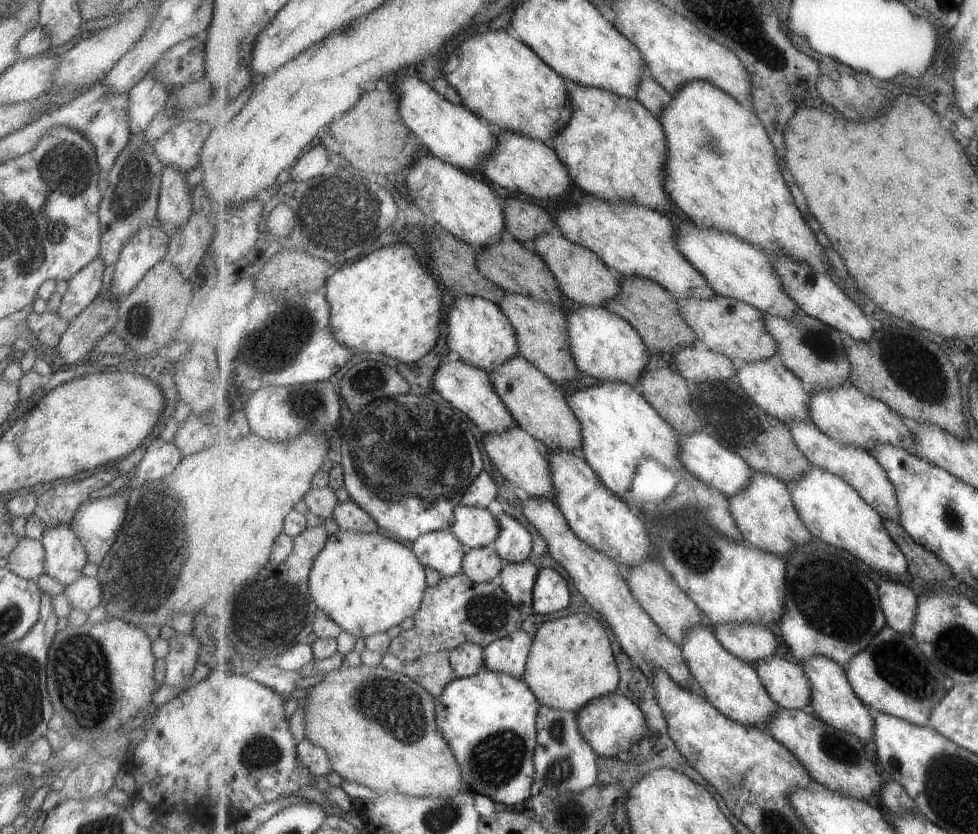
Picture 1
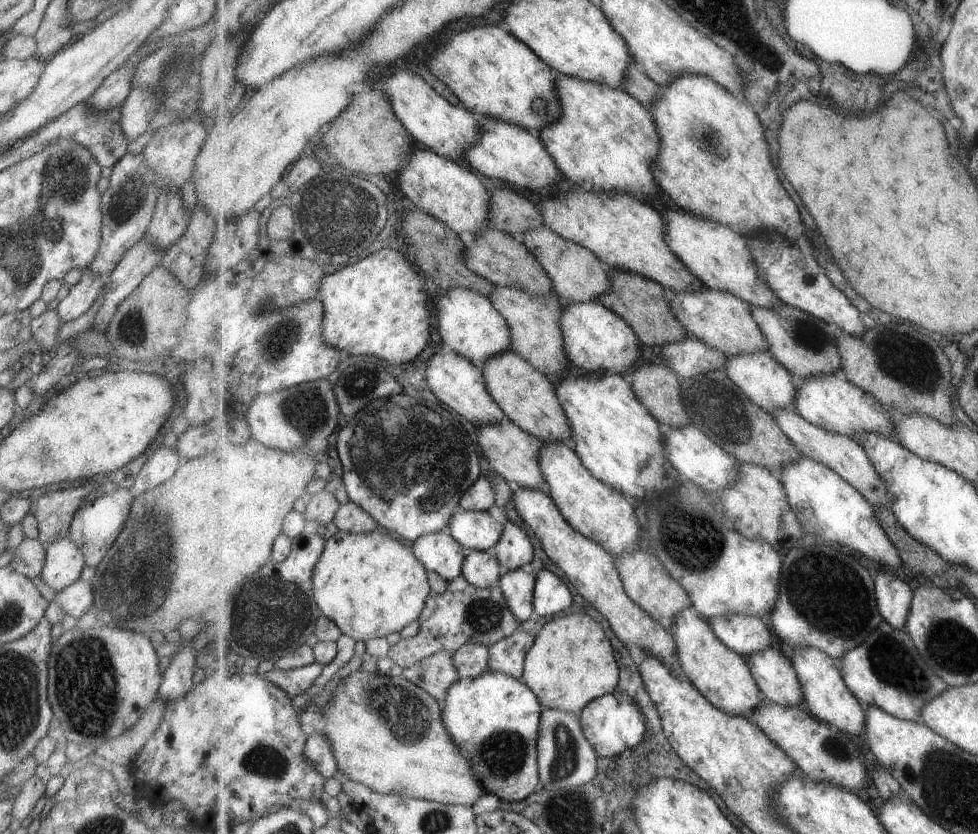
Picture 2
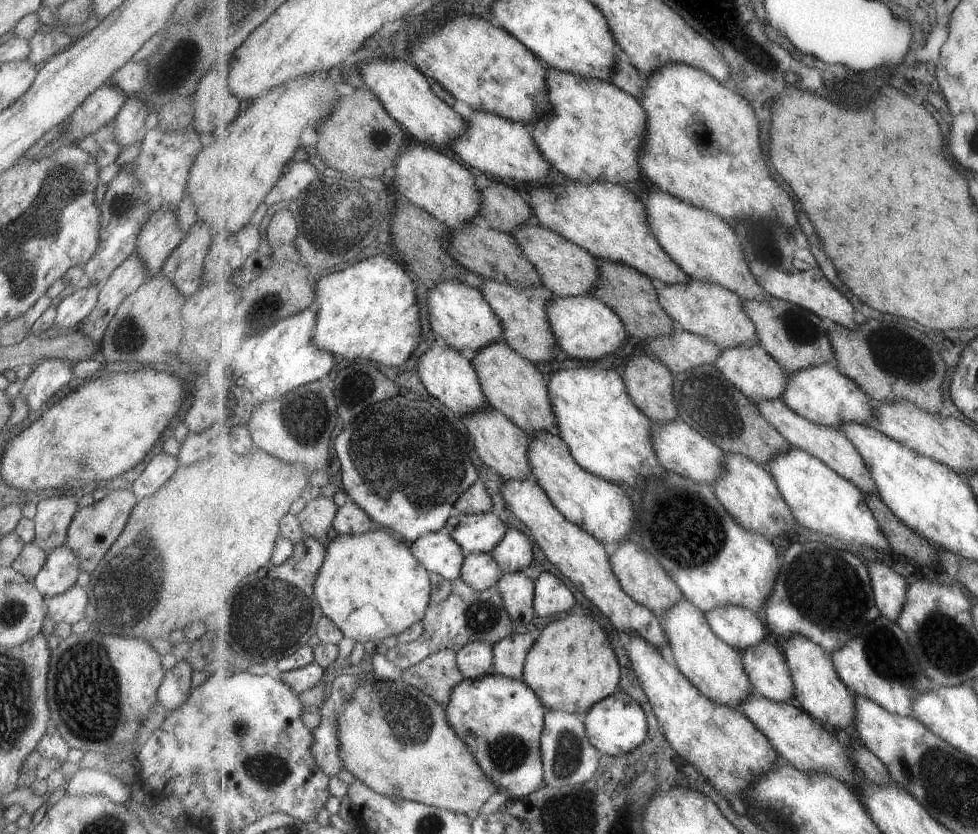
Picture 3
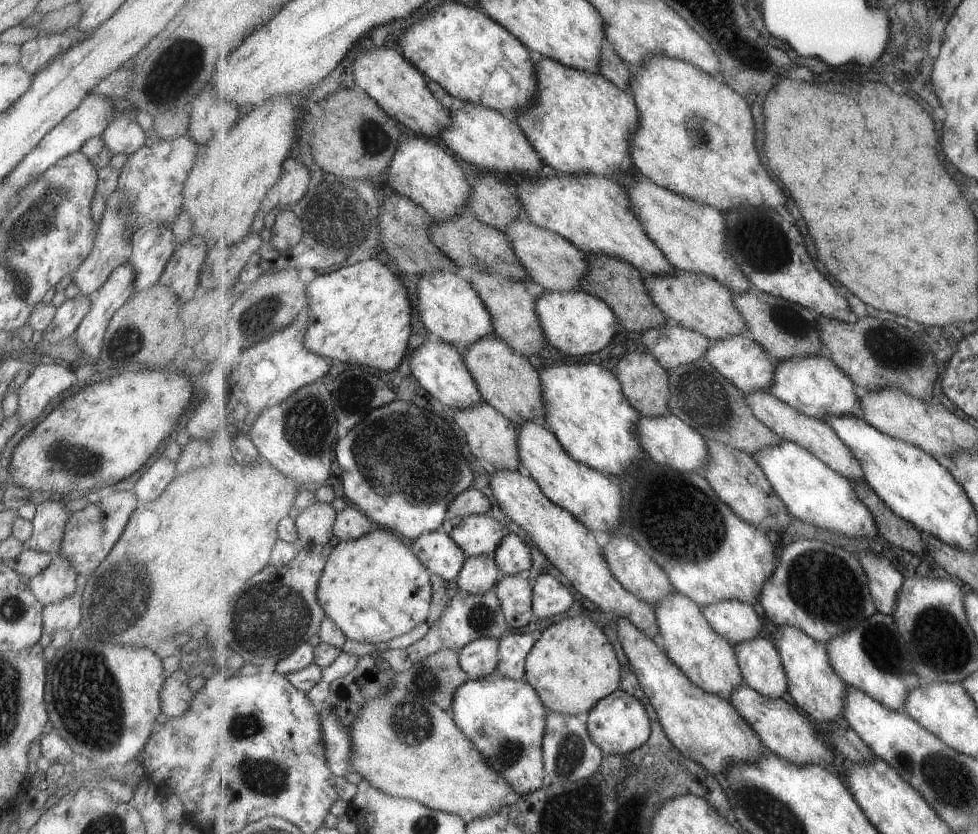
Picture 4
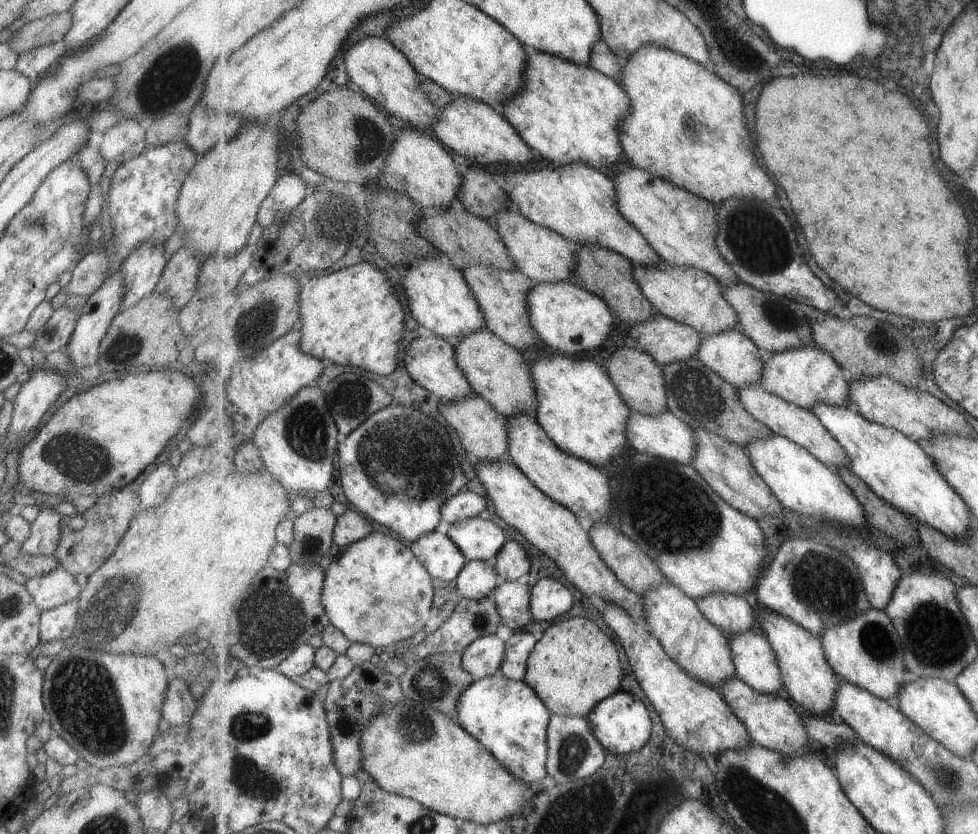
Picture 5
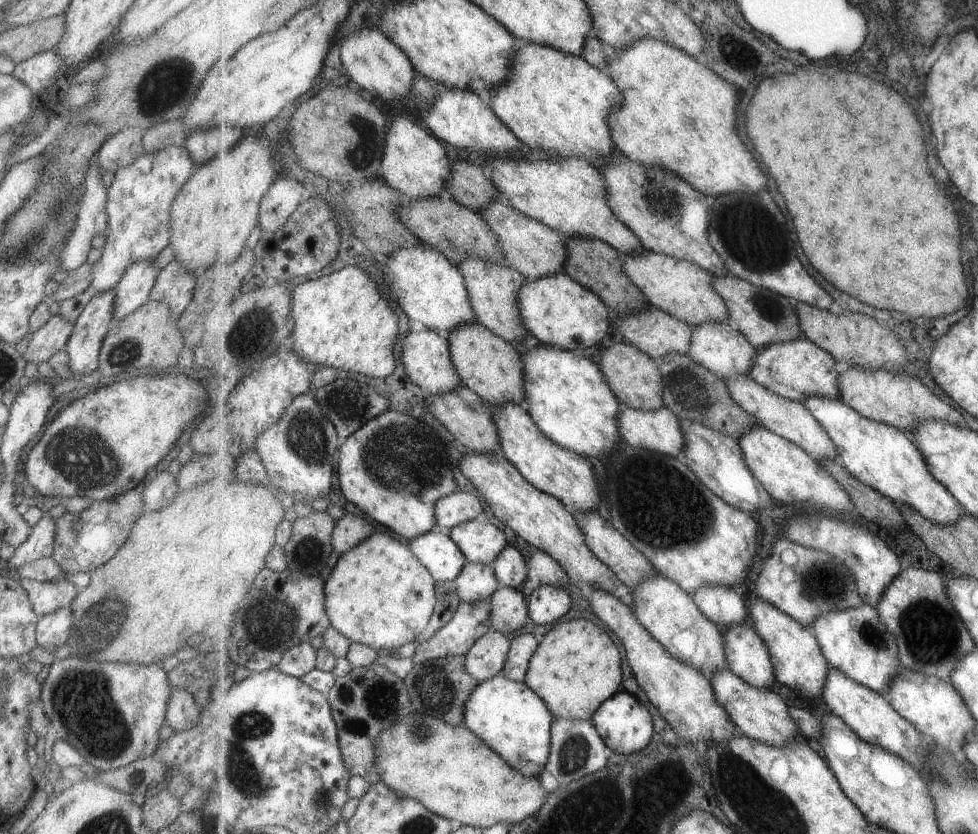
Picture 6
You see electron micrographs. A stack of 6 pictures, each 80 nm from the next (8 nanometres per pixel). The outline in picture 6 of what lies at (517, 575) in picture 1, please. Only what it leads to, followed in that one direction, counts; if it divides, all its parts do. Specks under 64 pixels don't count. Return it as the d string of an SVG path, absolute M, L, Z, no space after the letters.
M501 586L492 596L492 629L505 634L525 626L530 618L528 597L521 588Z

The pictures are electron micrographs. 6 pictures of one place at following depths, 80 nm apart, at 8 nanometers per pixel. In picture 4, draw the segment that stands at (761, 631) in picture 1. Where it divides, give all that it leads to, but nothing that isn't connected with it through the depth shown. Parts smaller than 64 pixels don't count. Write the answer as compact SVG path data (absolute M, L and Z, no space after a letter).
M722 600L703 607L704 615L712 627L735 646L752 641L761 634L761 618L752 604L738 600Z

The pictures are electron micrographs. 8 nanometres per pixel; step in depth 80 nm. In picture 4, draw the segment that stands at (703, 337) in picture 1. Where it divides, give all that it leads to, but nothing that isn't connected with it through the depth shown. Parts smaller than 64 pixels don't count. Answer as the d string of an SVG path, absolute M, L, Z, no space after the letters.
M674 270L667 275L646 274L644 280L653 300L672 322L699 331L716 341L747 334L748 324L737 308L734 292L713 277L705 273Z

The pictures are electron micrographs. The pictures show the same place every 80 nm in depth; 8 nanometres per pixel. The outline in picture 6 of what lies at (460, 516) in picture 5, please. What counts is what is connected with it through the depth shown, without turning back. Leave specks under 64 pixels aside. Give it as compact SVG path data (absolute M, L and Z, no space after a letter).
M454 492L439 500L436 504L438 524L450 528L458 524L481 519L484 500L479 500L471 492Z

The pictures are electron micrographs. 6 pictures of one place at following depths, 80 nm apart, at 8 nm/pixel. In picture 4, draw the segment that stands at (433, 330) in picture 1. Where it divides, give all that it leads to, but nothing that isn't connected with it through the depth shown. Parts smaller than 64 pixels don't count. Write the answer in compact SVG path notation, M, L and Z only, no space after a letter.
M367 259L352 266L342 267L326 275L315 277L308 284L308 301L310 304L308 315L308 331L306 345L318 355L345 362L345 364L359 364L377 370L397 370L407 354L413 322L413 307L409 300L409 292L399 278L387 264L377 259Z

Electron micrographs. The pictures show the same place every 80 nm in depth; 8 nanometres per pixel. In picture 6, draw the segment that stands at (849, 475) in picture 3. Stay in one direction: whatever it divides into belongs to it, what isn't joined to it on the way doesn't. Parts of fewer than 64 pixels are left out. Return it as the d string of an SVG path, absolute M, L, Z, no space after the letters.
M739 375L735 378L726 379L726 383L733 398L749 414L756 416L759 422L771 432L793 441L819 461L838 458L838 448L832 441L830 434L824 430L820 420L817 420L817 417L813 416L813 413L801 401L792 401L787 397L771 392L750 375Z

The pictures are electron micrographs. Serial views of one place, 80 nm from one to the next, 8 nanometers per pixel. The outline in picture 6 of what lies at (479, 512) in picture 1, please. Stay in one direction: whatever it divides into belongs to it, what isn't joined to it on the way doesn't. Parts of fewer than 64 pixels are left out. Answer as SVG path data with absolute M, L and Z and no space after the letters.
M482 518L454 526L449 535L465 553L469 563L493 564L508 546L505 532Z

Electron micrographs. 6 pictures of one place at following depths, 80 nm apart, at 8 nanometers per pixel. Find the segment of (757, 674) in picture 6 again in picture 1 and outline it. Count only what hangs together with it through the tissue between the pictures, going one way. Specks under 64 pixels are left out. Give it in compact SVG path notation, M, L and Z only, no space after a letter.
M773 656L761 659L755 667L769 694L781 708L801 711L811 704L812 680L801 662Z

